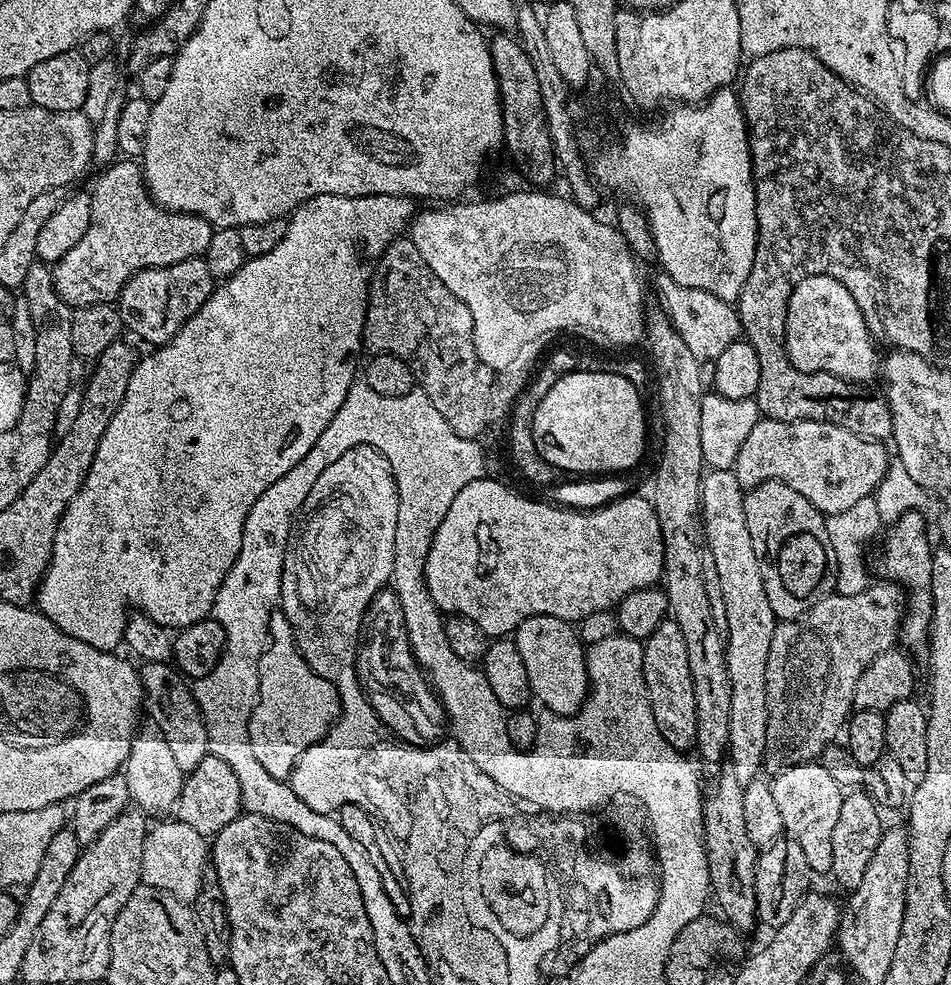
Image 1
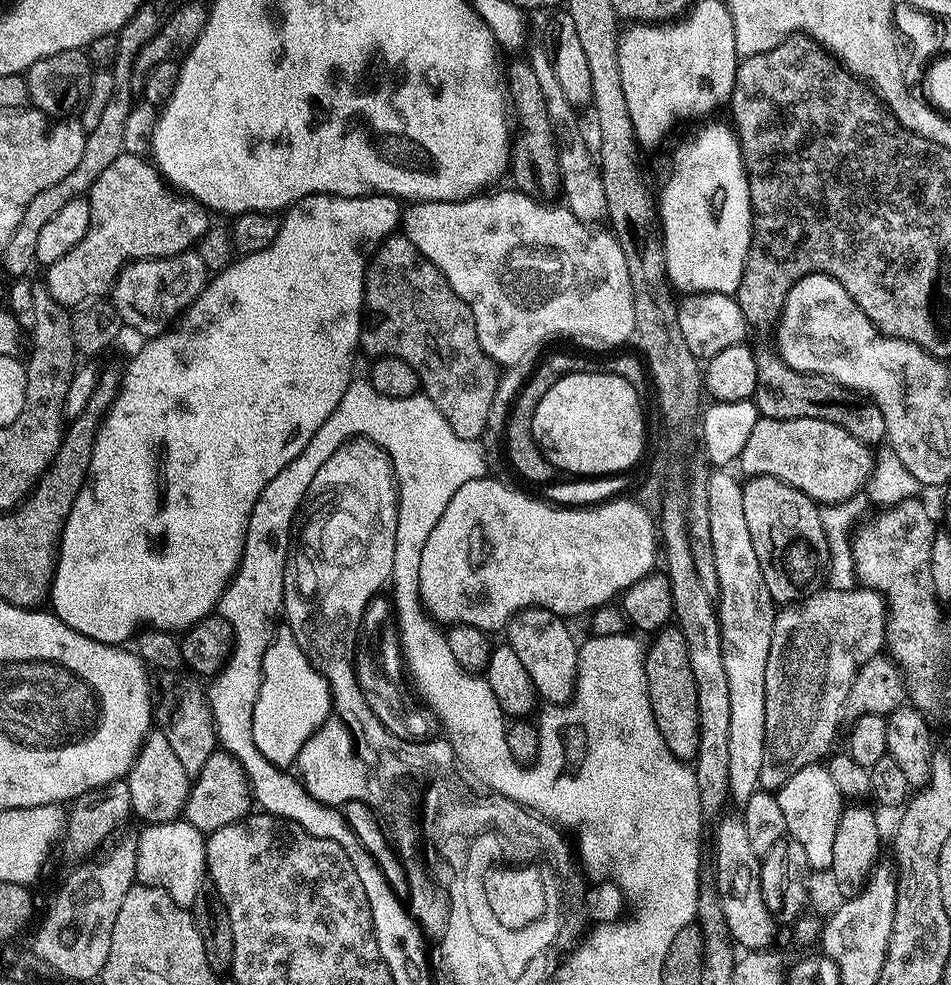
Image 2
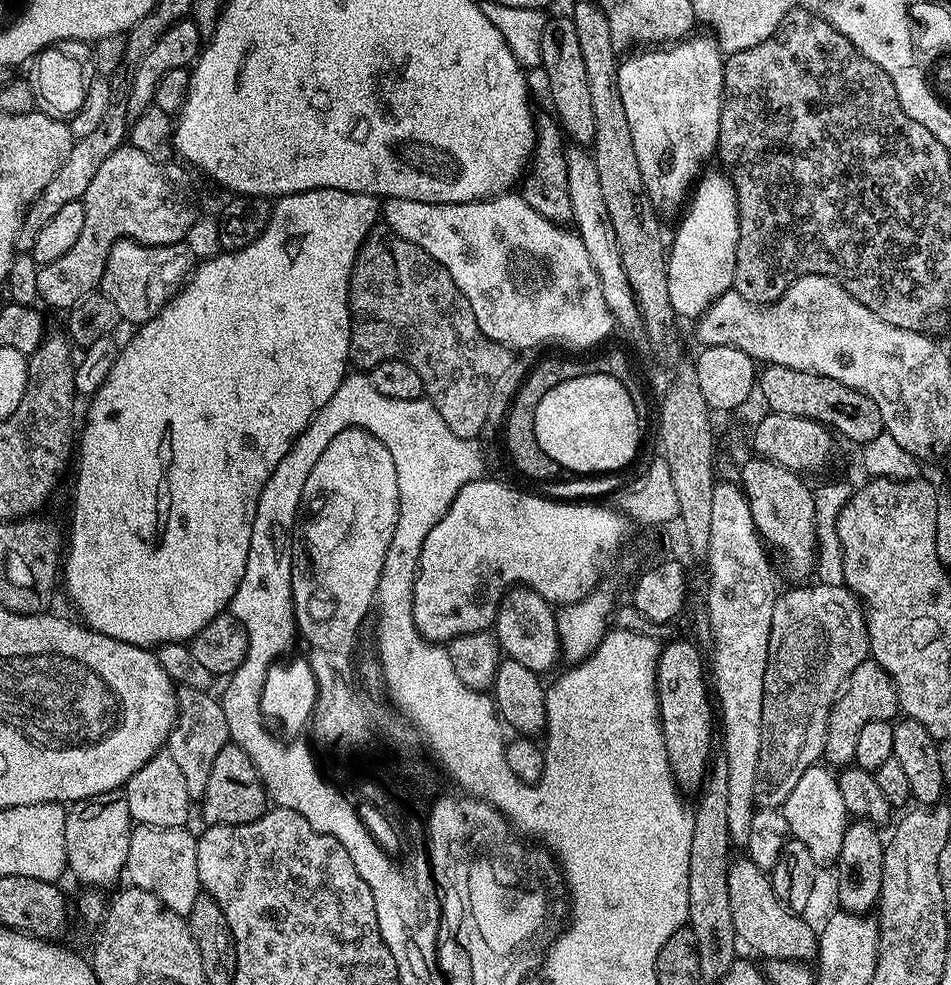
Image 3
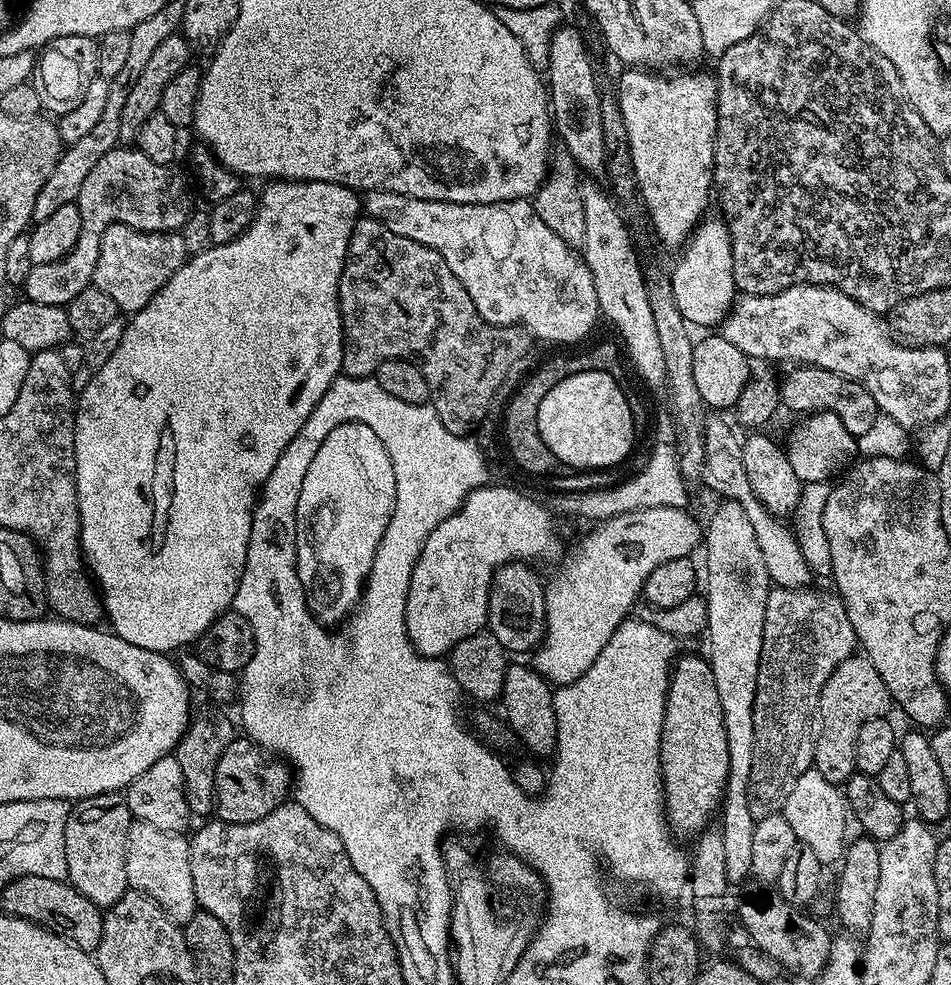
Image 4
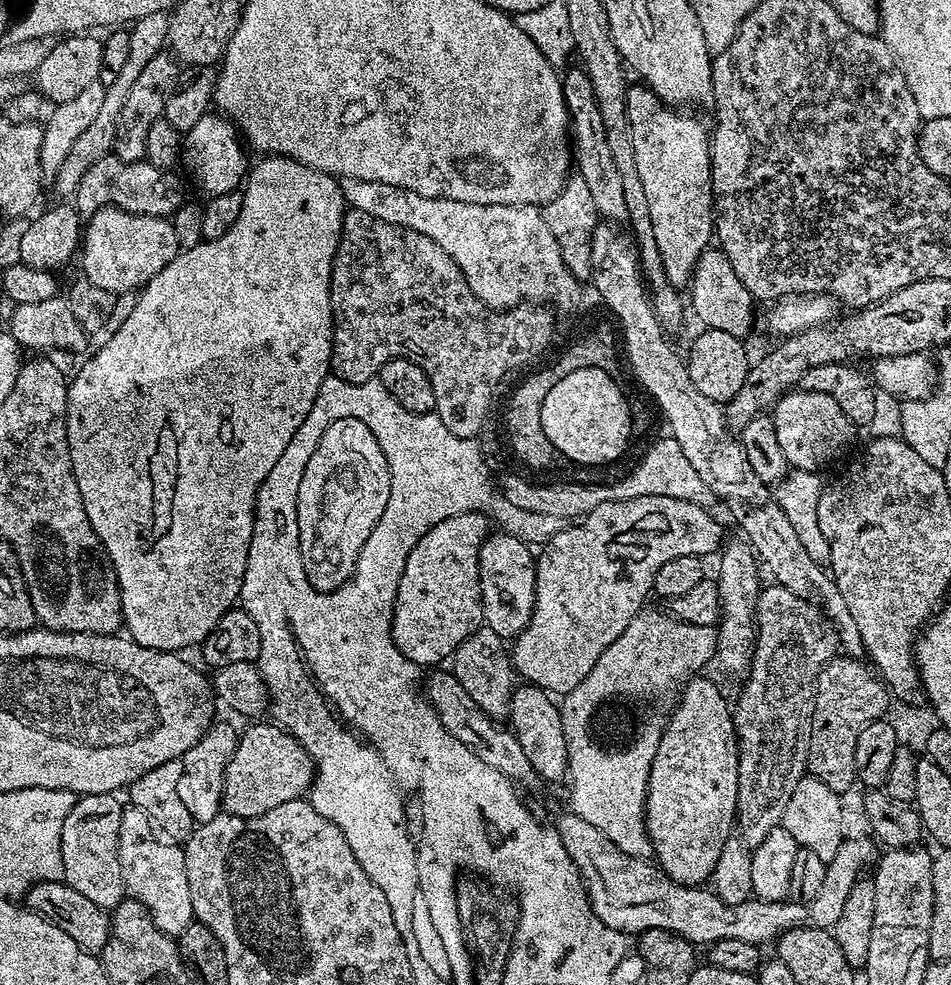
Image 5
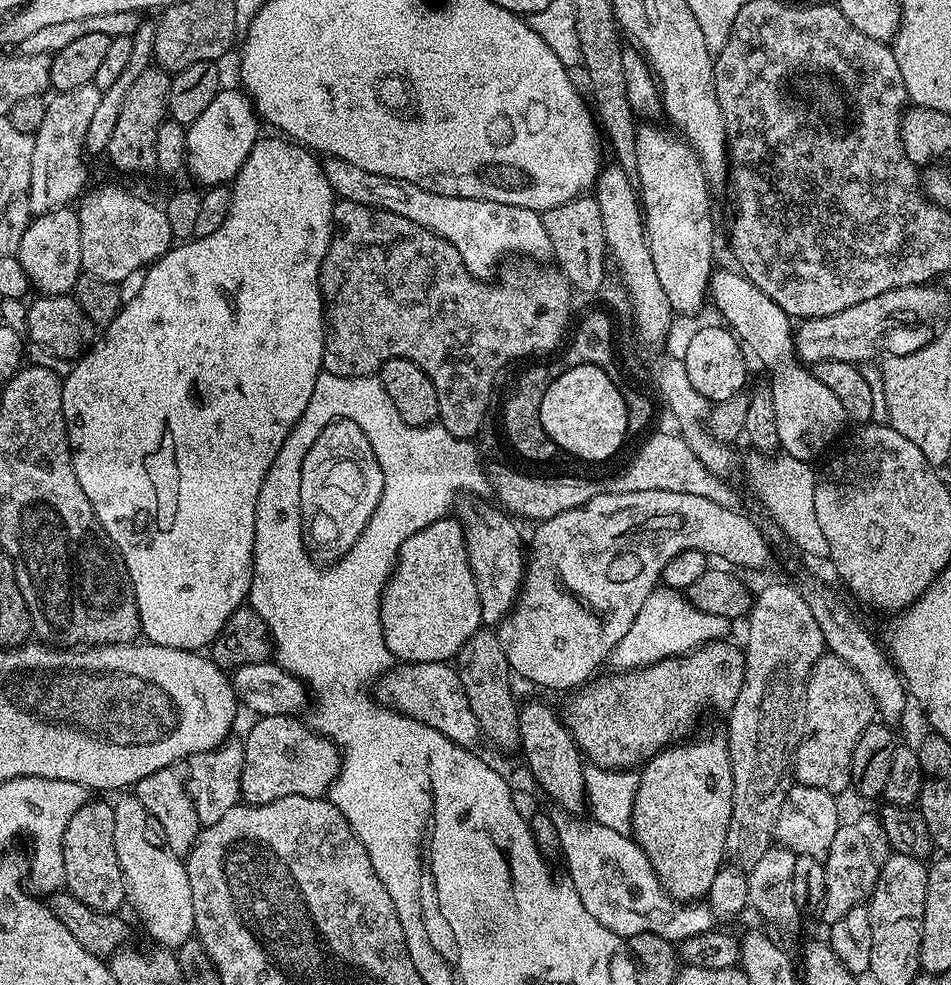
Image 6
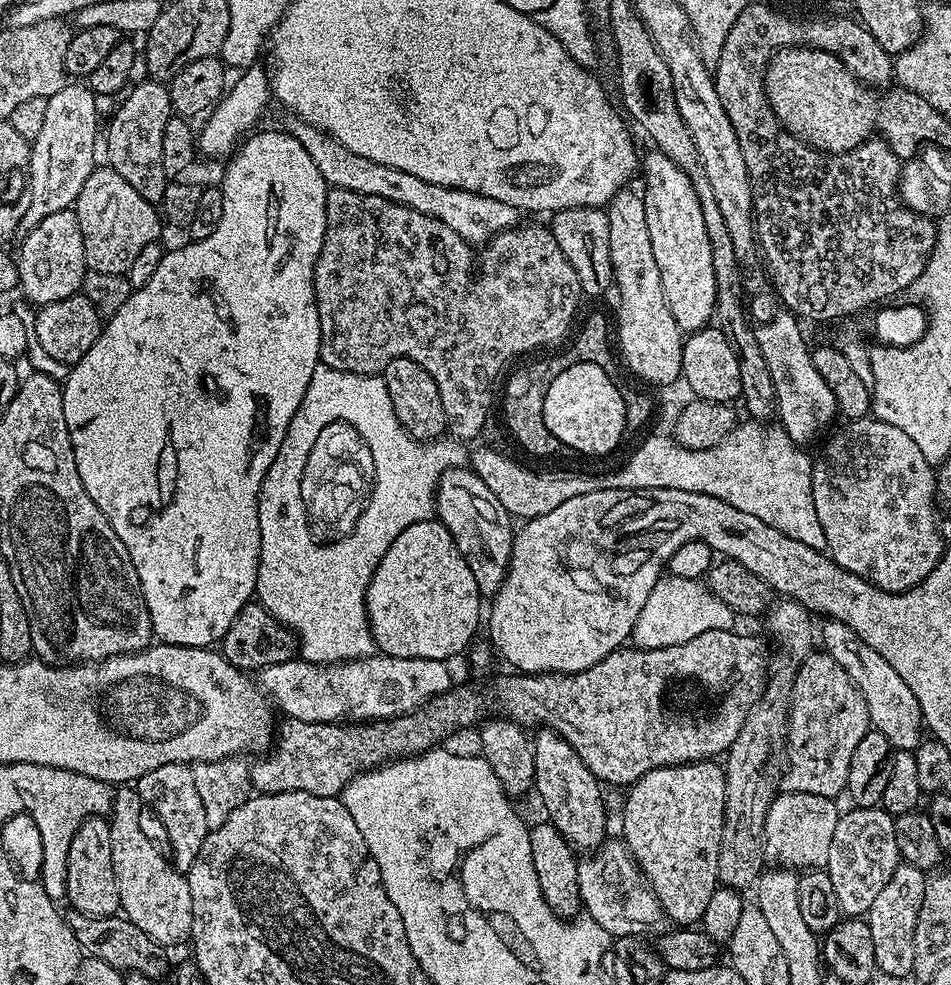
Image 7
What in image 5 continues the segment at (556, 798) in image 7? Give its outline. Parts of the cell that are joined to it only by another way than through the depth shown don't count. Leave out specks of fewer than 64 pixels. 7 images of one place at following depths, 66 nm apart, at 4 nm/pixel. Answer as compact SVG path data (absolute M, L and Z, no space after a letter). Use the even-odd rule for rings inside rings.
M524 682L513 687L506 720L512 733L517 736L518 743L522 746L533 770L544 781L563 781L568 774L568 739L562 730L559 703L536 684Z

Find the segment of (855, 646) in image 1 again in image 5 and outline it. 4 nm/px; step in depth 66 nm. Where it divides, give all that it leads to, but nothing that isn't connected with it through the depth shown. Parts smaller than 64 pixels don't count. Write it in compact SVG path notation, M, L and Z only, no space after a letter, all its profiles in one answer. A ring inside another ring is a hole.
M772 582L761 587L760 597L756 603L756 645L752 647L752 664L747 670L746 679L743 681L744 689L740 692L740 697L734 700L734 711L732 721L736 723L736 742L740 745L740 757L738 758L738 802L736 803L736 822L740 841L748 845L749 849L756 848L770 830L781 827L786 810L786 802L790 798L792 788L798 786L798 782L806 775L806 765L808 763L808 739L812 729L812 711L816 708L816 683L818 674L825 666L831 662L838 652L838 641L836 630L819 608L815 608L810 602L798 598L798 594L790 594L781 584Z

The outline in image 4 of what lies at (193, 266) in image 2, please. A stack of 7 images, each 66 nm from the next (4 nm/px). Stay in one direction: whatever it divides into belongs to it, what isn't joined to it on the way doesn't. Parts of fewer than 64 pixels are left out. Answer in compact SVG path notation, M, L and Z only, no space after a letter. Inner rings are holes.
M111 224L102 234L98 250L98 266L94 266L92 284L114 298L117 309L135 314L154 298L154 294L175 274L190 253L183 235L174 232L143 232L128 224Z

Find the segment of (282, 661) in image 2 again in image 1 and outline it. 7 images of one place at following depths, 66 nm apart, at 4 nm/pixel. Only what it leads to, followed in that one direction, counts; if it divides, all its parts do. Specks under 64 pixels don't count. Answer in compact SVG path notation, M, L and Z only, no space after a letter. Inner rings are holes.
M283 611L269 615L270 639L260 655L258 678L260 687L256 705L248 723L248 737L254 758L272 777L287 779L296 765L297 758L310 746L318 743L340 716L340 700L334 686L326 682L302 658L292 637L292 627Z

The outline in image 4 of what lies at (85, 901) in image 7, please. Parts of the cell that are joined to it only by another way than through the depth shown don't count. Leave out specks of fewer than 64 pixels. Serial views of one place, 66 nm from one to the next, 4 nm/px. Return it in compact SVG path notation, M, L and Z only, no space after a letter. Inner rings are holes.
M107 792L85 800L77 800L68 809L66 818L67 881L83 896L90 898L90 902L97 904L101 910L111 908L114 902L118 902L118 898L122 898L122 894L130 891L126 878L126 844L133 819L127 799L120 792Z

